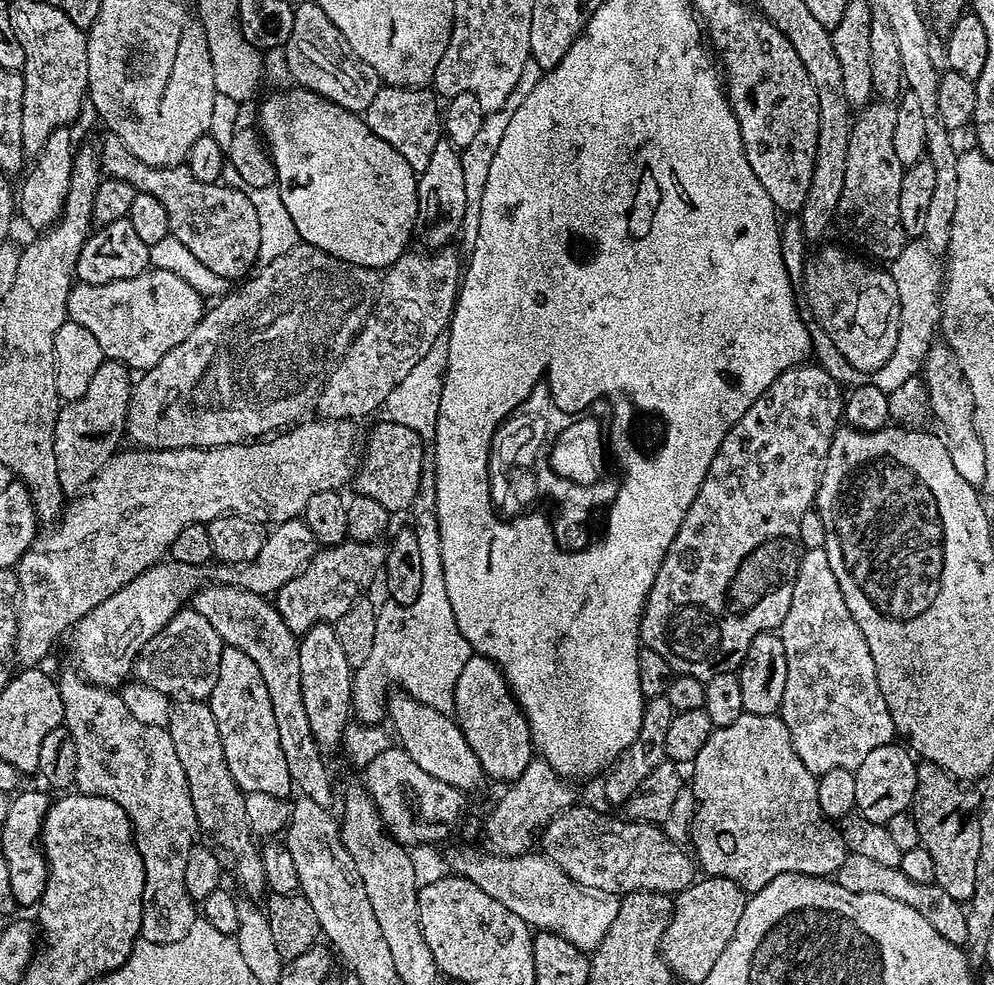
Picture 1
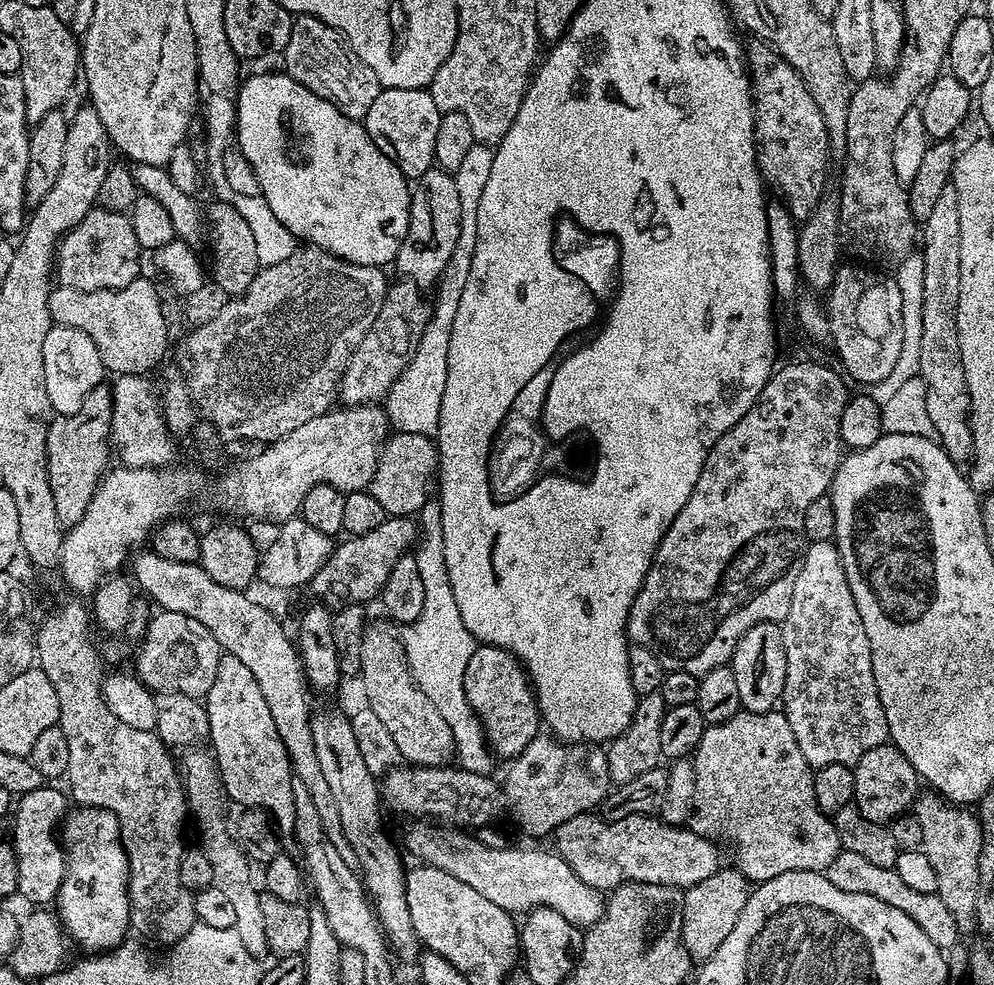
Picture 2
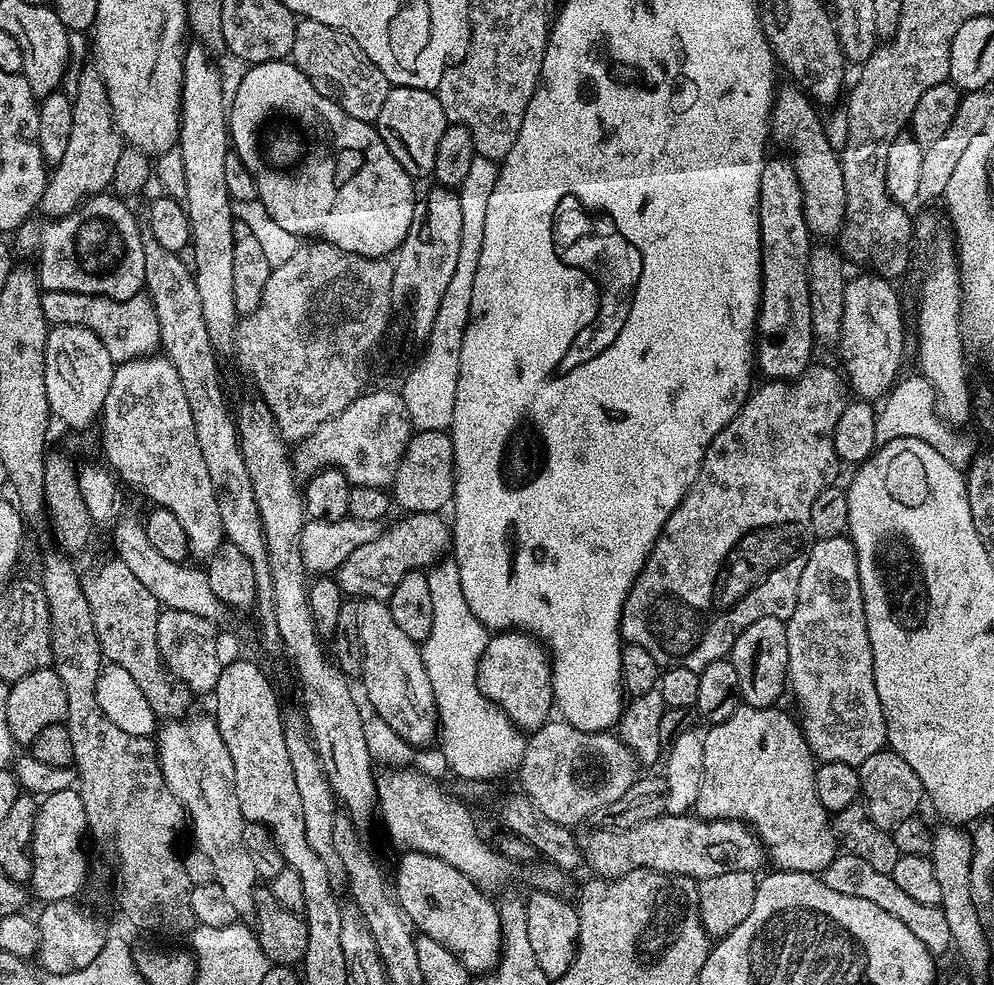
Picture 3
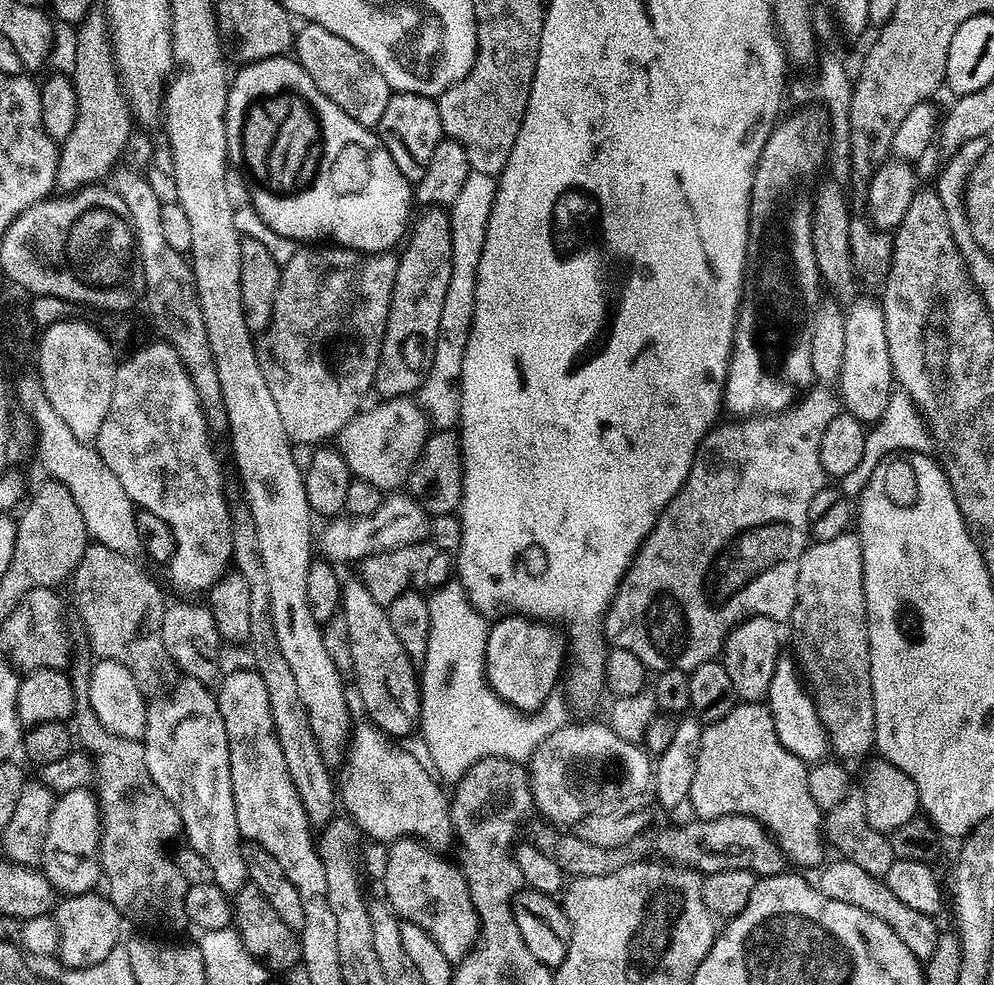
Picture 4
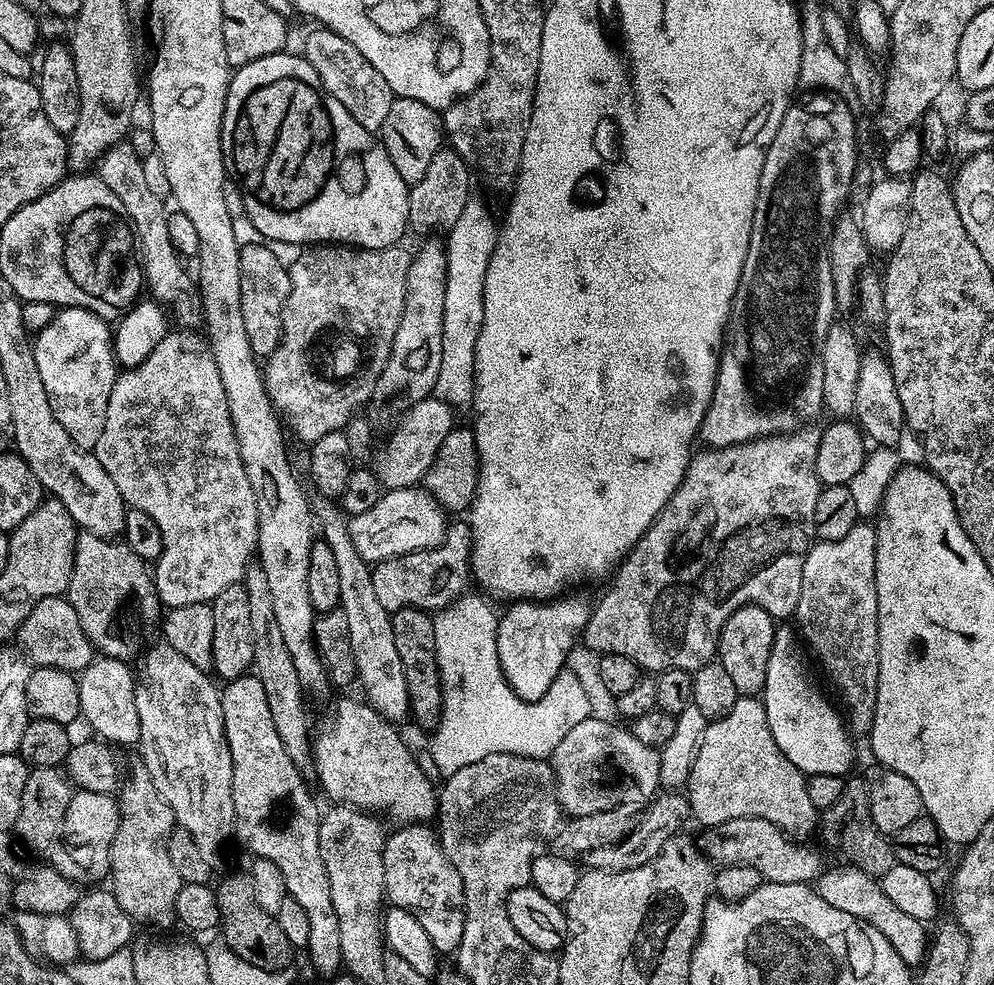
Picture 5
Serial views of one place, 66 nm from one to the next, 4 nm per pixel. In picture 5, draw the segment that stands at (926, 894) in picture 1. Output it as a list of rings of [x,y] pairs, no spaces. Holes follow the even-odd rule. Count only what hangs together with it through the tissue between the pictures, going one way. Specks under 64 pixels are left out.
[[[855,866],[847,867],[825,867],[815,881],[816,891],[822,898],[826,898],[826,902],[830,902],[830,906],[838,906],[838,910],[846,910],[848,914],[854,914],[859,920],[865,920],[867,924],[877,928],[909,966],[923,965],[930,943],[930,932],[924,929],[927,928],[925,921],[912,918],[910,914],[900,910],[886,896],[886,890],[882,890],[877,877],[866,874]]]

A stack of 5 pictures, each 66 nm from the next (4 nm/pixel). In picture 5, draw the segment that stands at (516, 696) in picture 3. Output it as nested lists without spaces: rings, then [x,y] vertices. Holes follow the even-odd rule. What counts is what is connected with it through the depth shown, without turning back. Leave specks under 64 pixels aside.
[[[568,596],[565,600],[552,598],[547,602],[533,602],[527,598],[517,599],[507,605],[508,609],[499,613],[496,622],[496,646],[498,662],[506,682],[524,700],[537,700],[546,694],[552,680],[565,669],[564,659],[572,652],[572,643],[578,640],[578,633],[588,623],[590,604],[580,596]]]

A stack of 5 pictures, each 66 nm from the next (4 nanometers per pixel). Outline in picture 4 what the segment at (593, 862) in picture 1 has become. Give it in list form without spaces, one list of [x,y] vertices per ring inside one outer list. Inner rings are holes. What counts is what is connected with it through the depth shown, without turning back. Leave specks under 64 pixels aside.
[[[717,816],[714,820],[692,818],[689,824],[680,824],[677,828],[664,828],[656,836],[656,848],[665,861],[679,864],[685,868],[695,868],[701,874],[721,872],[722,870],[746,870],[755,876],[777,876],[785,871],[786,857],[780,843],[764,825],[753,816]]]

